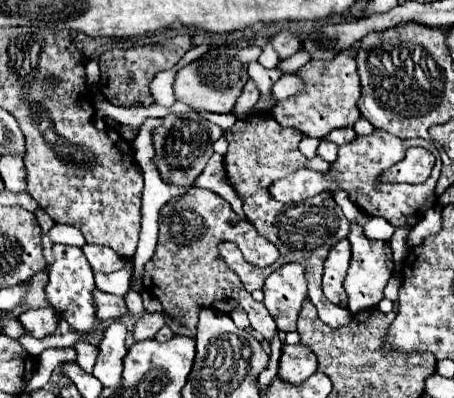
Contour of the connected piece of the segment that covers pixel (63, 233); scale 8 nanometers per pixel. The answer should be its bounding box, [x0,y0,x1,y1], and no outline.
[49,224,87,248]

